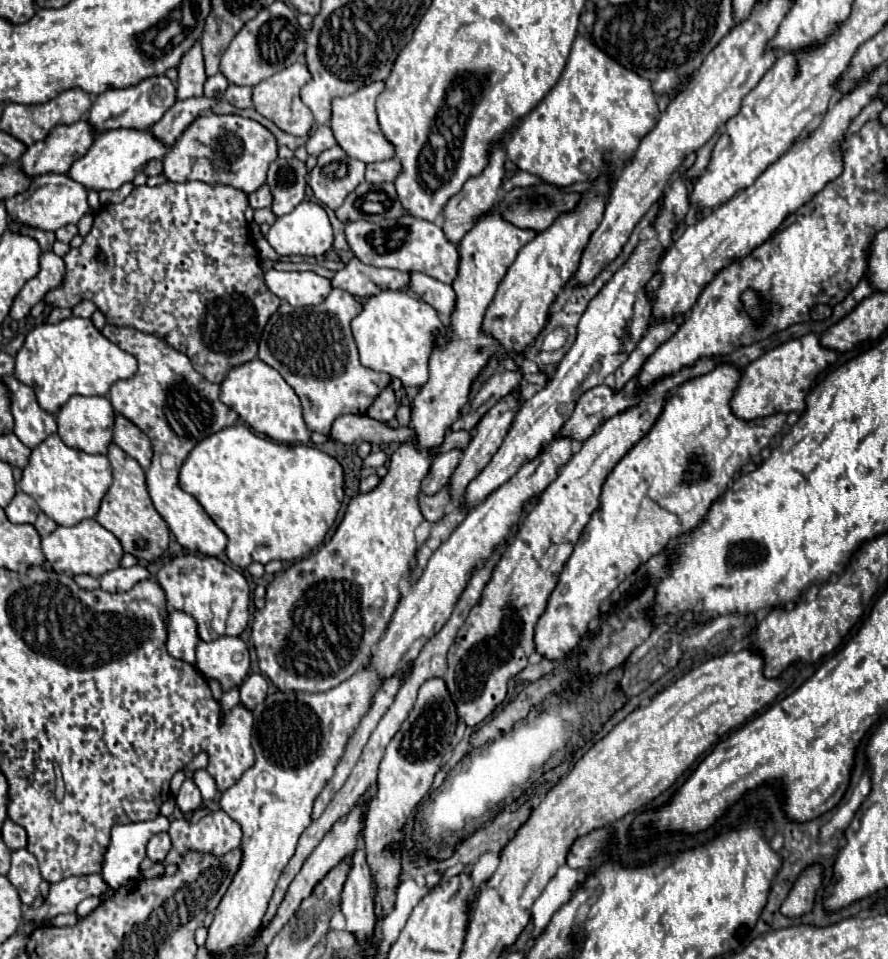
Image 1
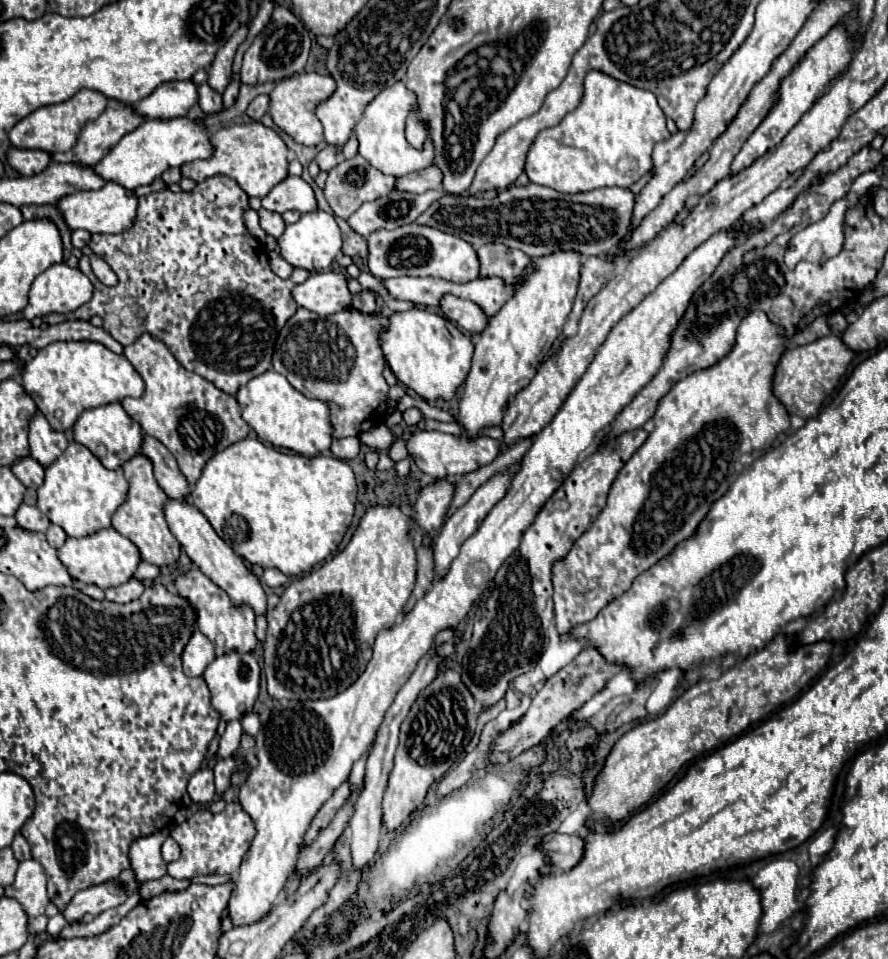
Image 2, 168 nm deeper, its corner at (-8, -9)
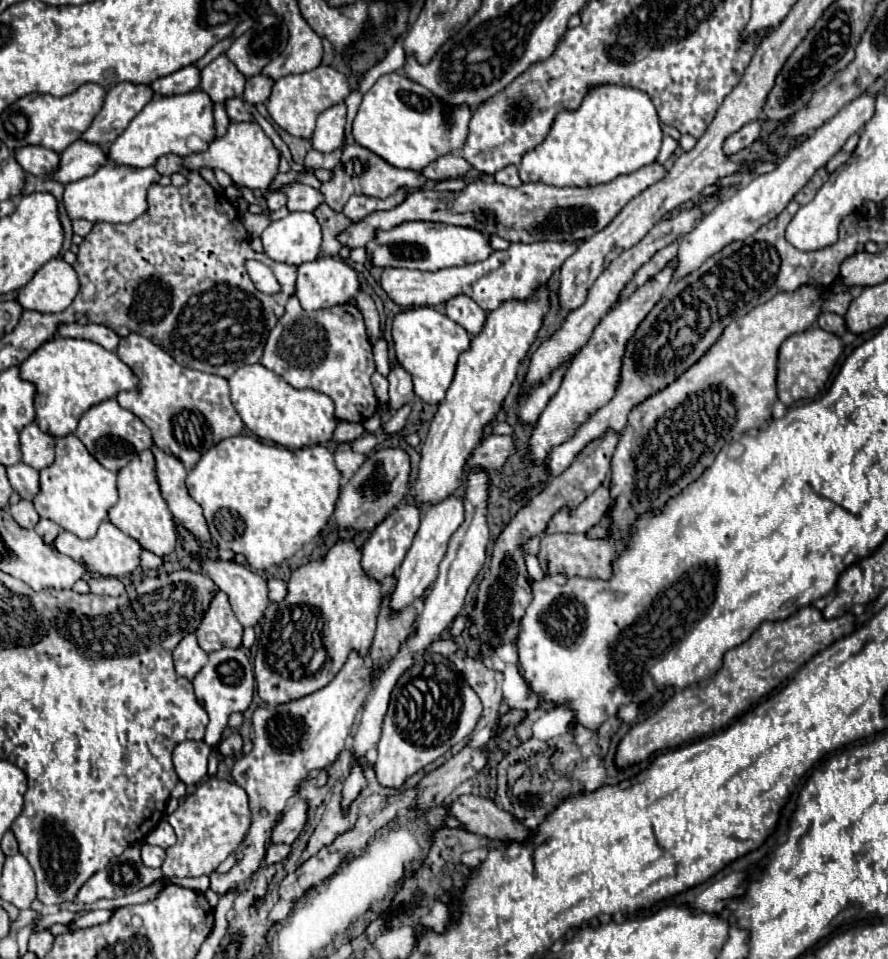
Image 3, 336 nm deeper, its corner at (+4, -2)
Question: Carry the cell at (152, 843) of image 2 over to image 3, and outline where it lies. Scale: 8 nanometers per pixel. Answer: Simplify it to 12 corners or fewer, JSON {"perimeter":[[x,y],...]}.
{"perimeter":[[149,843],[141,847],[141,859],[147,867],[161,867],[165,849]]}

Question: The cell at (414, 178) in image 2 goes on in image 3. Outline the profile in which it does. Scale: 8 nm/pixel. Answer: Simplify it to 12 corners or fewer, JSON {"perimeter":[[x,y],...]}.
{"perimeter":[[461,155],[439,157],[421,173],[429,181],[481,177]]}

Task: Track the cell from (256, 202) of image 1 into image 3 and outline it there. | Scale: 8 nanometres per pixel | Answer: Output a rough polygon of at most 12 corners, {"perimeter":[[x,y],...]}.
{"perimeter":[[303,183],[285,185],[289,211],[315,211],[323,193]]}

